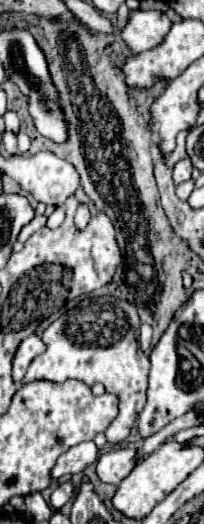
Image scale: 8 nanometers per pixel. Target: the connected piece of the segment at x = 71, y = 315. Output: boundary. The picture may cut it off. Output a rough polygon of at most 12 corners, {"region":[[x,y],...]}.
{"region":[[88,297],[42,333],[24,383],[80,379],[122,399],[122,443],[150,361],[130,301]]}

